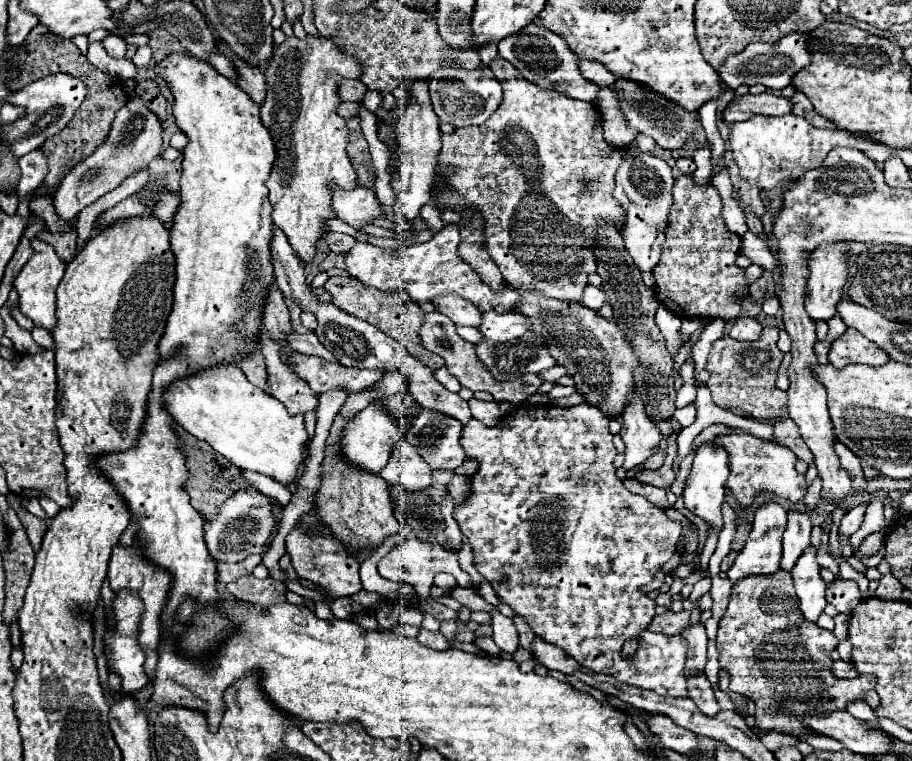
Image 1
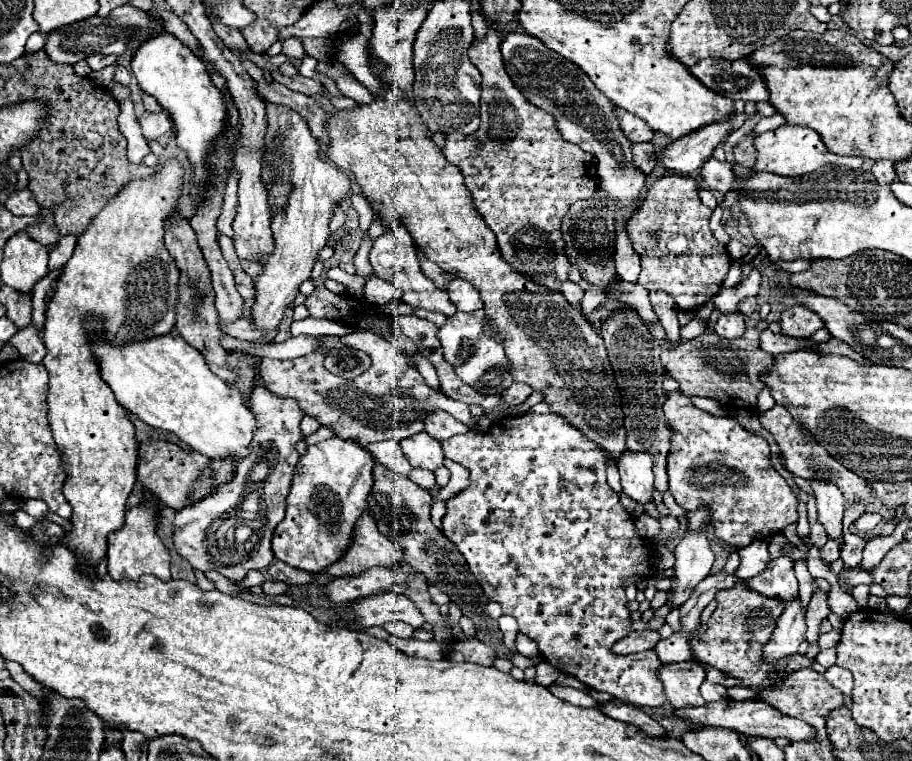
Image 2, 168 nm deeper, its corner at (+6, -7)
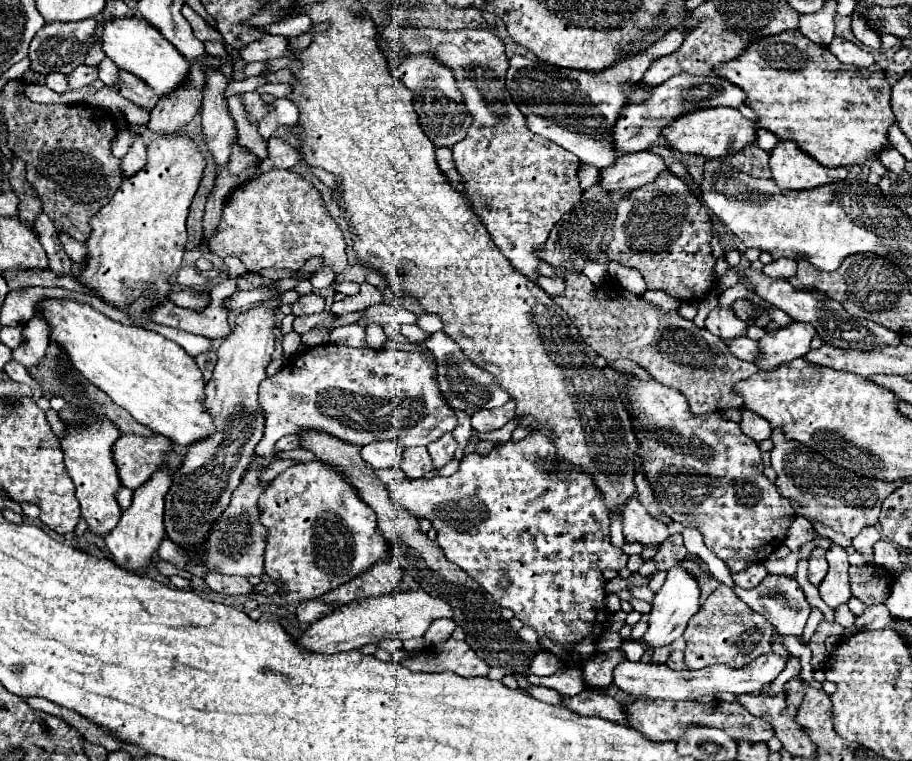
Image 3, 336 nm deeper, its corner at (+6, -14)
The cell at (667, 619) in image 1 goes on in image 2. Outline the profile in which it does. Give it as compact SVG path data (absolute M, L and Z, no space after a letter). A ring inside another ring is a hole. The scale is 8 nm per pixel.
M642 630L642 632L630 632L622 640L614 644L614 654L634 654L642 650L650 650L658 644L660 634L656 630Z

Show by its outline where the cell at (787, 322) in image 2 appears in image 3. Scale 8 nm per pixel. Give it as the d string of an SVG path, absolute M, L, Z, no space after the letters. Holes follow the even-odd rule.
M792 323L784 329L768 331L760 339L760 359L754 365L760 371L774 371L782 363L790 363L796 357L804 357L810 351L810 341L816 335L808 323Z

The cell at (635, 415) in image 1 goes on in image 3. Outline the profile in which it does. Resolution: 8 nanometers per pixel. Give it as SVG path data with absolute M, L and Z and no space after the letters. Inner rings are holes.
M636 497L628 499L628 503L624 505L622 525L626 543L640 543L642 547L658 547L670 537L668 527L658 519L654 519L652 515L648 515Z

